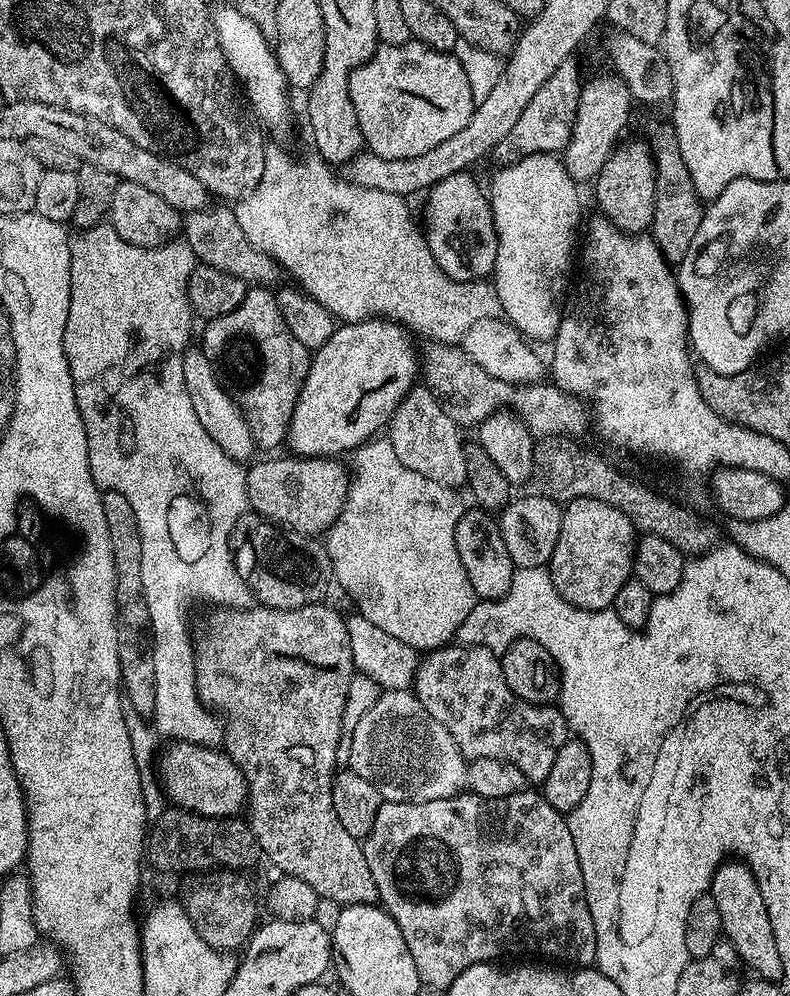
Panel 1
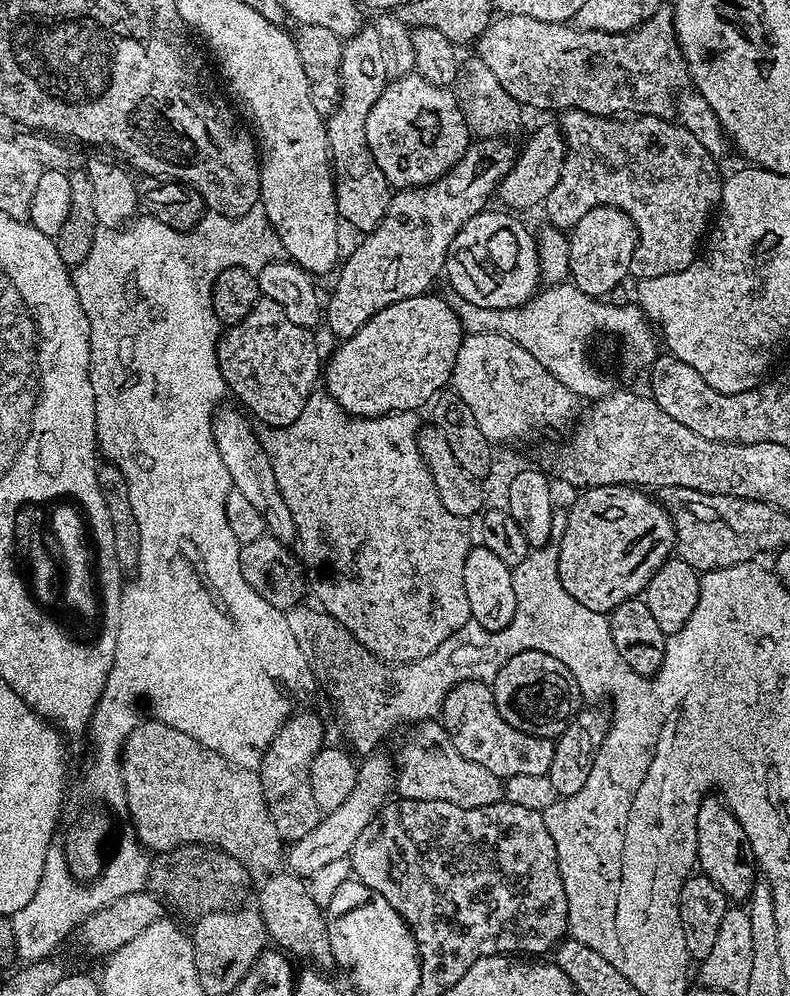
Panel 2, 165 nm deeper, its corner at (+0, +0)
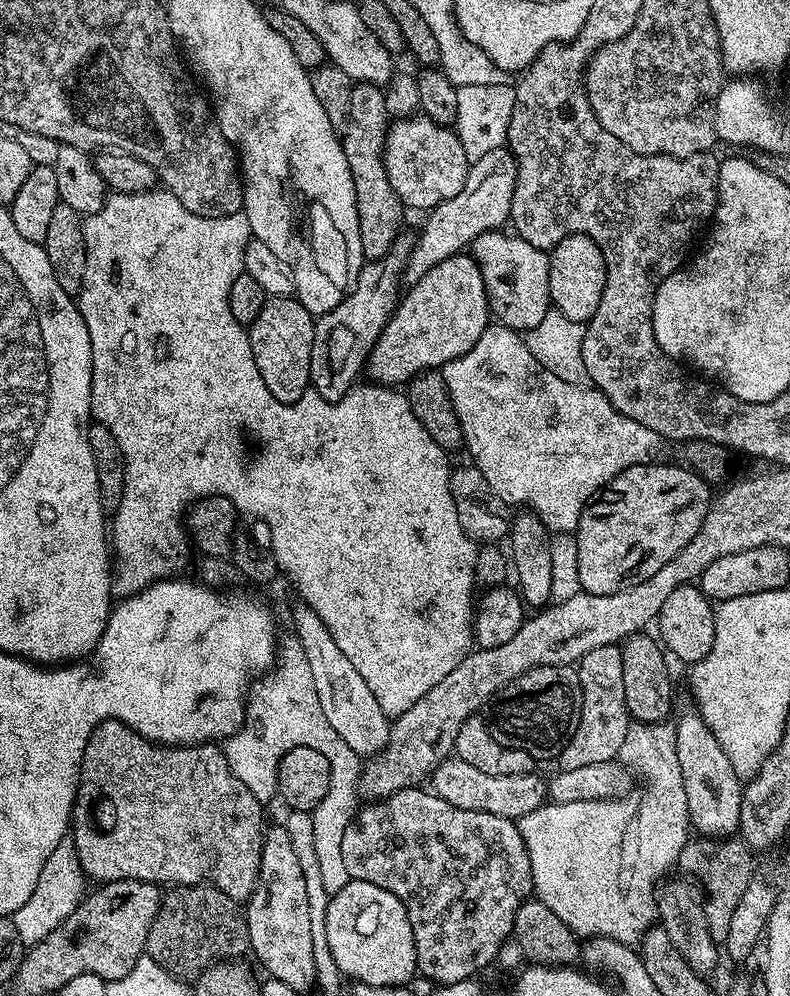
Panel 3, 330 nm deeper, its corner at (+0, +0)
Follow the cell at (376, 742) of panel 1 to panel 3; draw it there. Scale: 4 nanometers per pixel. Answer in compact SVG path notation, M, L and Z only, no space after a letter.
M458 758L443 760L430 777L431 791L462 810L478 810L519 821L521 816L546 803L546 780L540 774L485 774Z

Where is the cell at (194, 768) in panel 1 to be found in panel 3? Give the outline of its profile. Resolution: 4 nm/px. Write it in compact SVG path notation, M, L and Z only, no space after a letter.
M121 720L102 722L90 734L90 742L86 742L86 750L82 754L80 767L80 785L76 791L76 804L72 808L70 839L76 846L80 865L85 877L96 879L96 882L110 880L146 880L149 884L165 886L204 886L208 885L222 890L237 902L246 902L256 888L256 880L260 877L262 862L262 842L266 831L264 824L265 805L250 790L246 790L243 782L238 782L234 770L230 770L230 762L226 762L223 747L215 743L186 744L183 746L165 746L153 744L145 736L139 736L132 728L127 728Z

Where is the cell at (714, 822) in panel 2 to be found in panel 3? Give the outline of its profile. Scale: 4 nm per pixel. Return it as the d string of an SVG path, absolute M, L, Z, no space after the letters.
M689 710L680 721L675 721L676 749L678 766L682 770L682 786L686 790L688 818L693 829L696 828L704 838L732 838L737 835L742 814L742 781L734 774L726 750L718 746L718 738L706 726L700 713Z

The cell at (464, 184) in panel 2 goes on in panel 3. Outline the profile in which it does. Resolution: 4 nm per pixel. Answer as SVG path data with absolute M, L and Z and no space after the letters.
M407 238L397 240L391 252L385 254L382 260L369 260L358 274L358 282L352 287L352 292L334 310L315 317L314 346L310 358L310 388L331 404L337 404L350 391L353 384L361 379L368 363L368 355L374 350L386 322L396 310L396 305L402 296L402 277L408 257L412 255L413 241Z

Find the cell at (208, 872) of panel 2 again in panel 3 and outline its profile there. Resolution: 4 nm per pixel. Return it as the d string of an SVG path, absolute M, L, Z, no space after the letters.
M180 886L169 892L148 935L146 954L154 962L177 978L195 978L212 964L249 955L248 917L237 901L211 886Z

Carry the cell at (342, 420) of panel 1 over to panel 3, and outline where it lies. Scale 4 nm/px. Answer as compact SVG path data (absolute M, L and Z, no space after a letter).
M468 254L446 258L438 262L438 266L422 274L422 278L403 293L395 312L386 322L374 350L368 355L367 375L372 375L369 377L381 386L407 385L419 372L443 369L444 365L454 358L466 355L489 326L488 295L476 261Z

